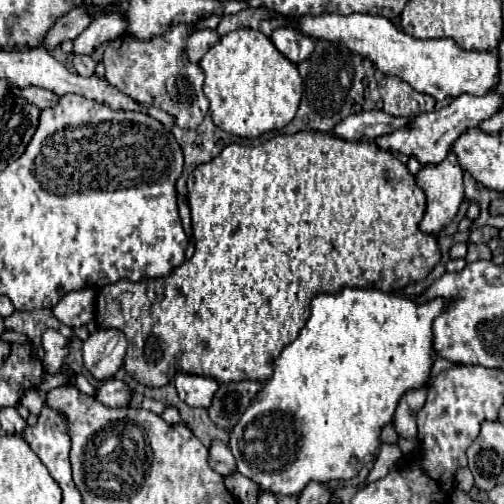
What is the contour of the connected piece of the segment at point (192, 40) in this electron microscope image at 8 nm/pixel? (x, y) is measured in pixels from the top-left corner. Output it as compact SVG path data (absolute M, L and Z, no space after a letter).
M198 29L188 37L188 57L190 61L200 61L202 55L220 41L214 29Z

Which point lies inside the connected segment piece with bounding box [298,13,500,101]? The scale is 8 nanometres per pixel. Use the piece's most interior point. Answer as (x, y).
(438, 67)

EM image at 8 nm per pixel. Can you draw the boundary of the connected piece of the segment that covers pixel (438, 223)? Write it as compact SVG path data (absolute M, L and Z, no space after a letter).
M448 153L448 157L436 167L422 167L416 175L416 183L428 199L424 219L420 221L420 231L438 235L448 227L448 223L452 223L464 201L462 169L456 155Z

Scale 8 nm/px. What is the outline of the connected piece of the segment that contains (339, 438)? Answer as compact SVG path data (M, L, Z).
M342 289L334 295L318 295L310 303L310 319L306 321L300 335L282 349L280 357L276 359L274 375L266 381L264 389L258 391L258 395L248 405L248 411L244 411L240 423L232 427L230 431L230 451L236 457L236 471L252 479L260 491L270 491L274 495L300 495L300 491L310 481L328 483L332 479L352 479L358 475L358 471L364 467L366 461L372 461L380 447L380 431L386 423L392 421L398 399L408 391L426 385L430 367L432 367L432 319L444 311L444 299L432 299L424 305L416 305L412 299L402 299L400 295L382 293L378 289Z

